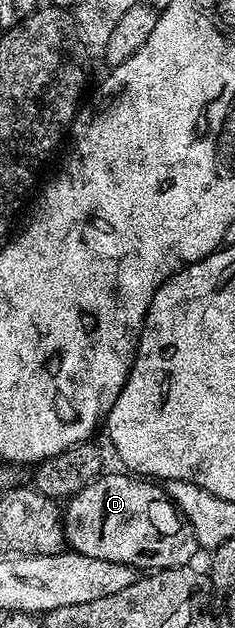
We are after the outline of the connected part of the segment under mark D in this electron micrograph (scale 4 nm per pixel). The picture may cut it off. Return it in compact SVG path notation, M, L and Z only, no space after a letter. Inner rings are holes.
M129 472L120 473L102 473L64 503L65 541L72 553L95 560L122 562L134 568L146 566L144 569L149 572L190 565L194 561L193 529L177 513L169 495L156 481ZM140 538L153 542L153 550L136 550Z

